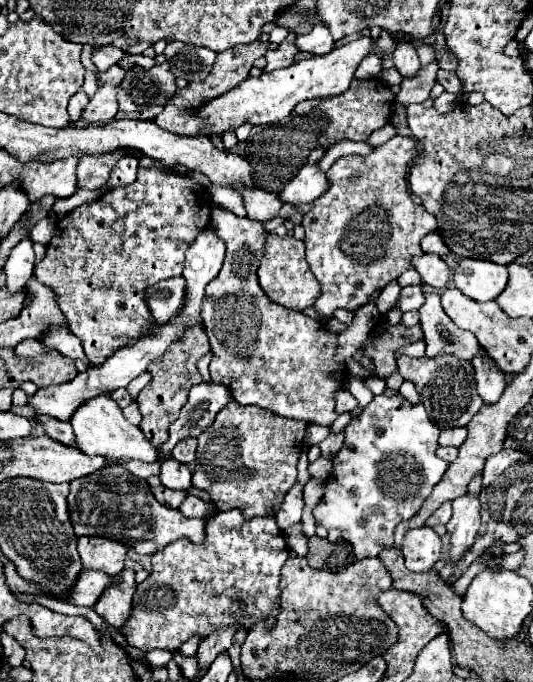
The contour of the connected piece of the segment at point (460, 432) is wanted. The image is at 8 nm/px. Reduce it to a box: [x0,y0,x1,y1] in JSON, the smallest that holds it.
[439,428,467,446]

